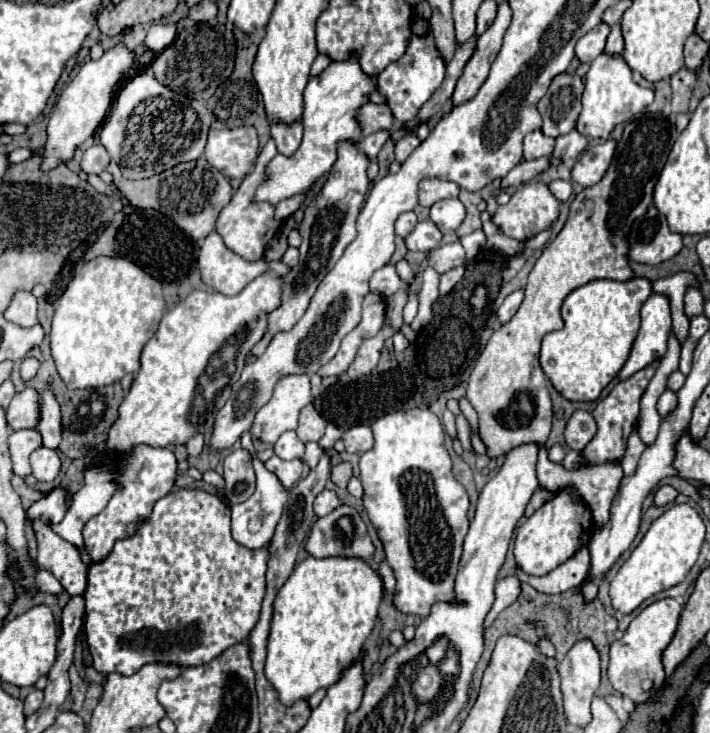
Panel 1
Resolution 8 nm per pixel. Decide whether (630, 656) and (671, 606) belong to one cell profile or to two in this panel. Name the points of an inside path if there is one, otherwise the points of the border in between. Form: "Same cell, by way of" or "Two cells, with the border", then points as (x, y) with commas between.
Same cell, by way of (650, 650)

